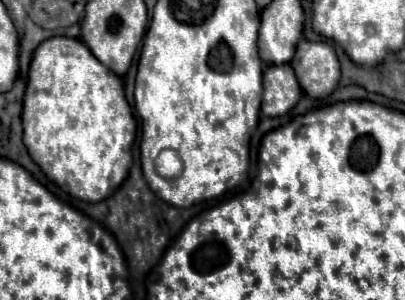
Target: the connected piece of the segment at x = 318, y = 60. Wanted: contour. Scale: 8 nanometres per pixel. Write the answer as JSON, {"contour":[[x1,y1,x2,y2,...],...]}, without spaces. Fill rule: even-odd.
{"contour":[[302,40,290,64,310,98,330,96,340,80,340,62,334,48,326,42]]}

